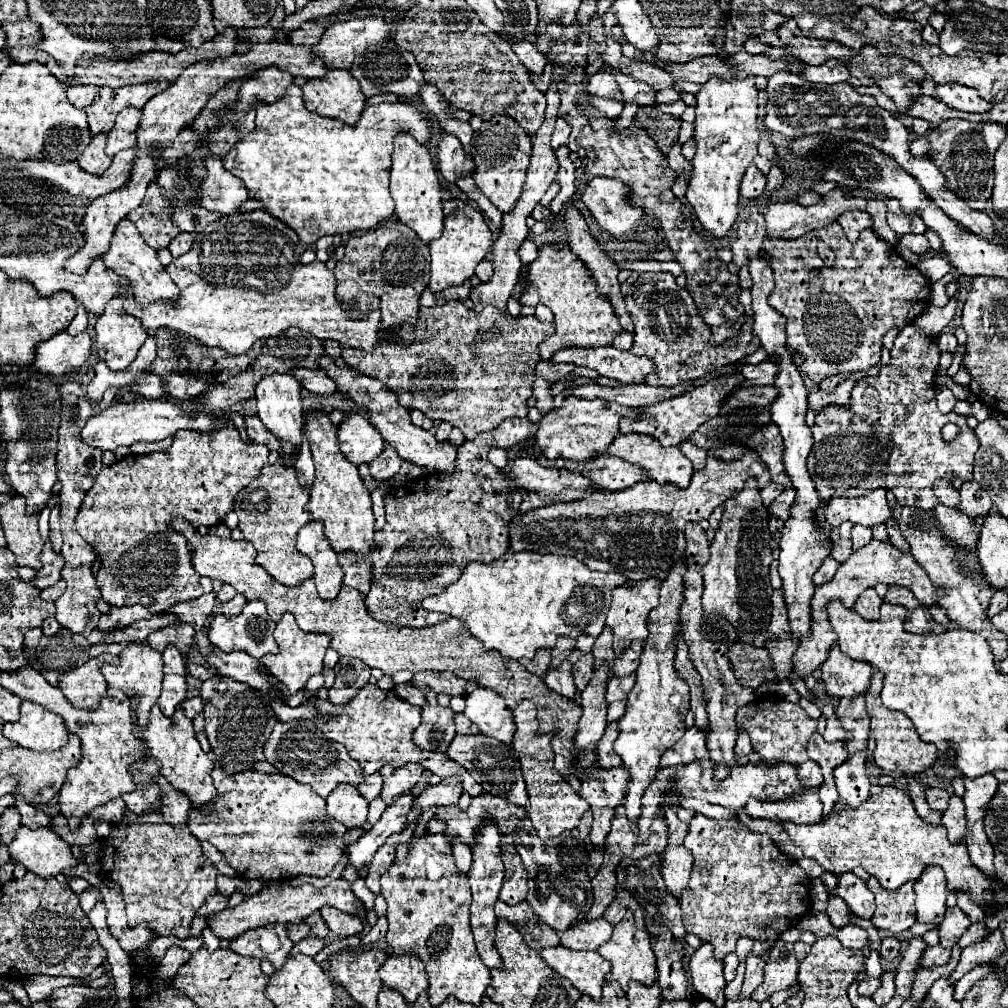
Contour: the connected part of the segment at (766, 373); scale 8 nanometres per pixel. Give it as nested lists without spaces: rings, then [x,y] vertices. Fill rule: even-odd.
[[[771,360],[761,362],[757,366],[747,364],[741,370],[741,374],[745,376],[747,386],[769,386],[769,384],[775,382],[775,372],[777,372],[777,368],[775,368],[775,362],[771,362]]]

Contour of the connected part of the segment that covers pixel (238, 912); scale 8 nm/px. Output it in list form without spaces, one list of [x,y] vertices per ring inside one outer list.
[[[337,878],[333,880],[329,886],[325,888],[315,888],[311,884],[303,884],[299,888],[293,888],[289,886],[287,882],[271,882],[271,884],[265,884],[261,892],[257,892],[255,896],[251,896],[249,900],[243,900],[239,906],[235,908],[225,908],[223,912],[219,914],[213,914],[209,916],[209,928],[219,936],[219,938],[227,938],[227,940],[233,940],[237,938],[239,934],[247,932],[247,930],[253,930],[253,928],[261,928],[261,926],[269,926],[269,924],[297,924],[301,922],[303,918],[307,918],[311,912],[315,910],[321,910],[323,906],[333,906],[341,912],[347,912],[347,914],[357,914],[357,908],[353,906],[355,904],[355,894],[351,892],[349,888],[349,882],[343,880],[343,878]]]

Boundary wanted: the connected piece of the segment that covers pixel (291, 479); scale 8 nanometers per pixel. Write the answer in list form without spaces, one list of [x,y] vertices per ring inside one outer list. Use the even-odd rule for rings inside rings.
[[[281,462],[265,464],[259,478],[235,496],[235,512],[239,514],[239,530],[243,532],[243,538],[255,546],[257,562],[269,572],[269,576],[285,586],[299,586],[313,576],[311,560],[295,548],[297,532],[311,520],[311,514],[305,510],[307,500],[309,490],[299,486],[295,468],[283,466]]]

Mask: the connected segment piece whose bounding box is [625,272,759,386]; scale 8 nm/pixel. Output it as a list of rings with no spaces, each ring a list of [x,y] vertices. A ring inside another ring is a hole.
[[[639,274],[625,292],[625,304],[633,322],[639,322],[639,325],[635,325],[630,351],[637,356],[647,356],[657,368],[651,376],[647,376],[647,384],[651,386],[677,386],[685,380],[703,378],[711,372],[711,368],[735,364],[737,360],[753,354],[759,348],[759,340],[751,334],[753,320],[749,316],[745,318],[739,334],[729,340],[729,346],[713,346],[709,342],[709,326],[699,316],[689,292],[685,288],[679,288],[671,274]]]

